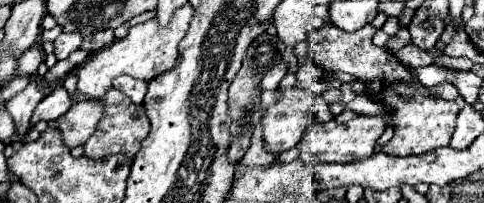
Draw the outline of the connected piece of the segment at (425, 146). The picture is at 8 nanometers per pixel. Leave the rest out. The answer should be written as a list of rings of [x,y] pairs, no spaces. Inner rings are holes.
[[[322,25],[320,29],[308,35],[308,53],[314,59],[314,63],[318,67],[324,67],[326,71],[344,71],[356,75],[358,81],[362,81],[368,87],[370,97],[374,101],[384,103],[392,109],[396,123],[394,137],[382,147],[382,153],[394,157],[408,157],[408,155],[424,155],[438,147],[446,147],[454,133],[456,117],[460,111],[458,105],[454,101],[444,101],[434,97],[428,87],[416,83],[408,67],[404,67],[384,47],[376,47],[372,43],[374,33],[376,29],[372,25],[366,25],[352,33],[346,33],[334,25]],[[402,77],[408,77],[408,81],[402,81]]]

